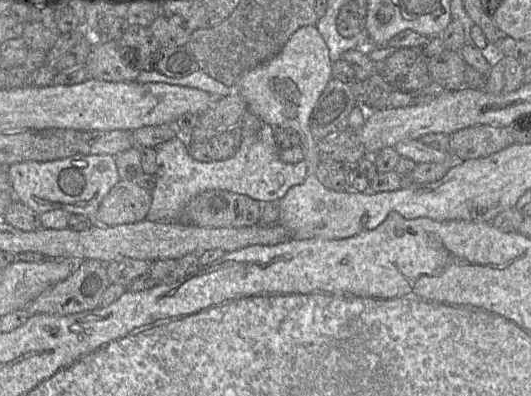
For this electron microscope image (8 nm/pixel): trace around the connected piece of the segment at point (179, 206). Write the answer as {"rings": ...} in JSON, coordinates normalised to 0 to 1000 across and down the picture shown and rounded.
{"rings":[[[493,313],[480,341],[461,341],[446,384],[433,399],[379,409],[354,384],[352,354],[341,341],[290,371],[298,429],[294,467],[284,482],[286,513],[275,553],[284,558],[337,558],[356,510],[392,480],[424,480],[463,492],[495,515],[524,513],[542,480],[571,462],[578,444],[578,412],[537,412],[525,399],[516,321]]]}

